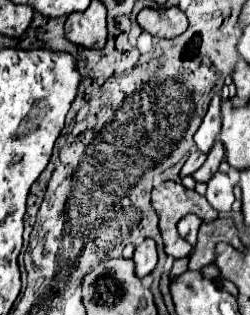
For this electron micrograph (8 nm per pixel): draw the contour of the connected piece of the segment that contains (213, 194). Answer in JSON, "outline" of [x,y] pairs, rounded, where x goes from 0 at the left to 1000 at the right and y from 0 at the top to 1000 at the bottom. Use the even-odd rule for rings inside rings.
{"outline":[[[864,546],[840,578],[832,578],[832,603],[824,603],[824,635],[840,641],[848,660],[864,660],[872,673],[912,673],[936,648],[936,590],[912,565],[912,552],[896,546]]]}

